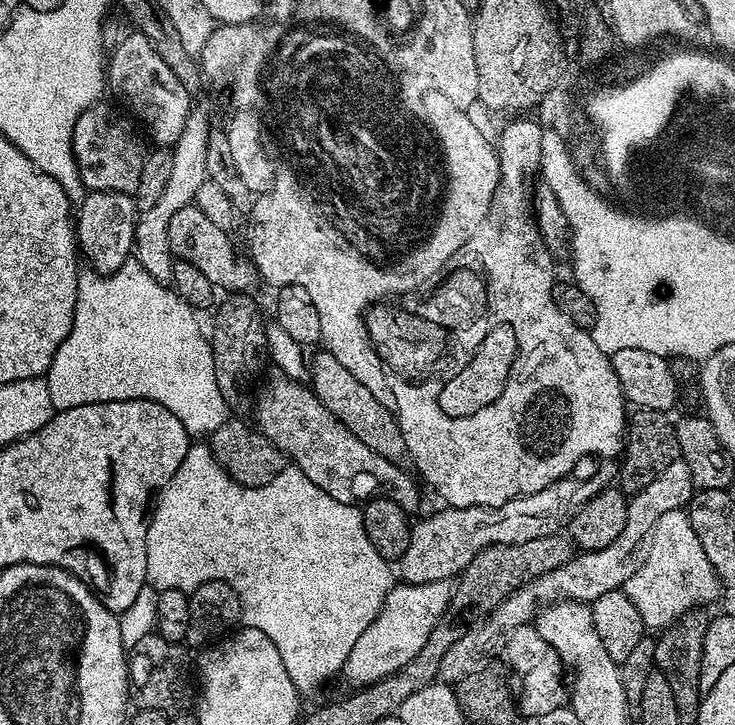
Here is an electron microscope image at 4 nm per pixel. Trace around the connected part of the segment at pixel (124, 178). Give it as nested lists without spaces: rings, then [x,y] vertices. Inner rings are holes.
[[[97,102],[89,106],[74,126],[72,149],[76,165],[88,192],[134,194],[138,190],[138,178],[142,178],[146,147],[136,133],[137,125],[123,111],[120,113],[118,109],[104,103]]]

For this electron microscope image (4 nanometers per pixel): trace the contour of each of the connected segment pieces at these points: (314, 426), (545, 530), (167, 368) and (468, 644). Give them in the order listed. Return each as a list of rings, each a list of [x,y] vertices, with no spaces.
[[[276,374],[262,388],[254,400],[255,427],[270,442],[274,442],[274,446],[278,446],[278,450],[282,450],[285,457],[300,468],[310,482],[314,482],[314,486],[326,490],[330,498],[343,504],[359,505],[385,495],[398,502],[404,512],[415,513],[420,504],[421,488],[417,477],[411,471],[403,472],[397,461],[374,454],[366,442],[358,442],[358,438],[346,430],[344,423],[322,406],[311,387],[284,374]]]
[[[615,463],[596,464],[589,472],[577,471],[563,476],[550,486],[529,496],[520,495],[497,508],[450,508],[441,507],[441,512],[415,521],[410,534],[410,546],[398,561],[398,576],[403,583],[421,584],[452,580],[474,562],[482,550],[492,544],[517,544],[530,542],[530,538],[546,538],[567,529],[568,521],[594,494],[609,487],[617,479]]]
[[[129,258],[116,272],[81,271],[70,334],[62,346],[58,346],[58,354],[54,354],[54,362],[50,362],[46,373],[53,409],[115,400],[153,400],[166,406],[166,410],[182,422],[189,437],[211,437],[218,426],[229,420],[230,409],[214,378],[212,345],[196,316],[194,309],[175,290],[155,280],[135,258]]]
[[[679,458],[670,462],[670,466],[666,466],[666,470],[662,470],[662,474],[658,474],[658,478],[650,482],[650,486],[646,486],[629,499],[626,526],[622,526],[622,534],[618,534],[618,538],[614,538],[610,546],[597,552],[580,552],[573,555],[568,563],[558,570],[529,580],[523,588],[511,592],[483,622],[469,627],[468,631],[462,634],[462,638],[458,638],[458,642],[454,642],[454,646],[450,646],[446,654],[442,654],[439,679],[443,683],[455,685],[457,680],[466,678],[466,674],[482,670],[484,665],[495,657],[492,655],[499,648],[501,651],[505,647],[508,637],[513,632],[535,621],[542,606],[561,598],[579,600],[581,604],[591,605],[592,601],[602,598],[602,594],[610,594],[610,590],[615,588],[623,589],[630,574],[634,574],[638,553],[649,539],[652,529],[656,527],[658,518],[675,508],[684,508],[693,495],[690,468],[686,466],[686,462]]]

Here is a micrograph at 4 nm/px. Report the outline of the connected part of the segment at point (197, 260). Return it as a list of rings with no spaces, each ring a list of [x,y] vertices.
[[[195,203],[182,206],[182,210],[170,218],[170,250],[175,259],[190,262],[190,266],[202,270],[202,274],[206,274],[206,278],[210,278],[218,290],[224,291],[225,288],[228,294],[248,294],[258,284],[256,265],[247,255],[239,256],[236,253],[232,238],[222,230],[222,226],[210,222],[210,218],[206,218],[206,214],[202,214]]]

